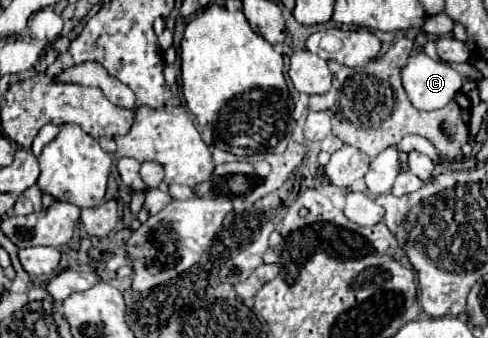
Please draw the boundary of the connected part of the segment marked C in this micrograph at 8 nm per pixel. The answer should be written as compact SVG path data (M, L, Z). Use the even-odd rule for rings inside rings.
M412 53L402 69L402 85L410 103L418 109L442 109L458 91L462 91L462 77L448 63L432 61L426 53Z

